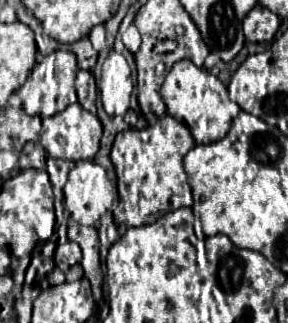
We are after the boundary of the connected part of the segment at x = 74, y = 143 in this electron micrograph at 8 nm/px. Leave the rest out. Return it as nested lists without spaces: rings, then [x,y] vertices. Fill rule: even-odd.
[[[78,102],[50,118],[42,118],[42,146],[52,158],[92,160],[100,148],[100,138],[102,138],[102,124],[98,116],[84,110]]]

